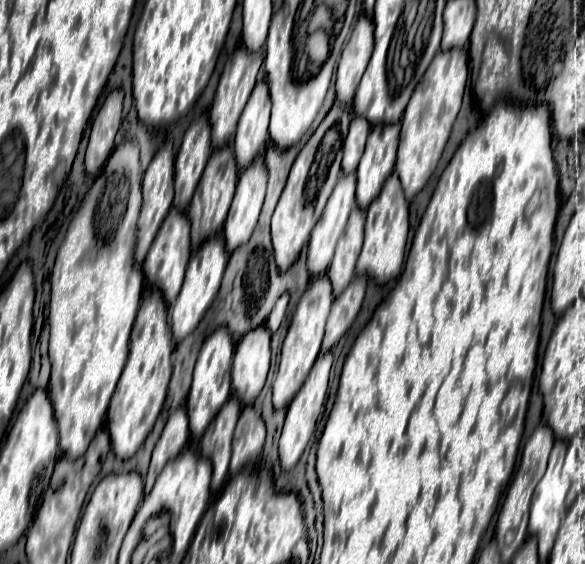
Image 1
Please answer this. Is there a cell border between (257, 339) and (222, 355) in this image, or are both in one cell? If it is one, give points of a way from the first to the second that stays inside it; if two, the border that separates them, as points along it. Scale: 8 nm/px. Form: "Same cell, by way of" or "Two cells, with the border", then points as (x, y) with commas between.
Two cells, with the border (233, 395), (233, 388), (231, 385), (231, 369), (235, 352), (235, 343)

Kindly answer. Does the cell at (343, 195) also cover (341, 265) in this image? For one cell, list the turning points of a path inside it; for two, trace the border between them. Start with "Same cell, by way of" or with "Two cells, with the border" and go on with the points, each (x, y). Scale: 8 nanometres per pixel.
Two cells, with the border (327, 275), (329, 265), (333, 260), (333, 253), (336, 251), (340, 238), (344, 235), (350, 214), (357, 207)

